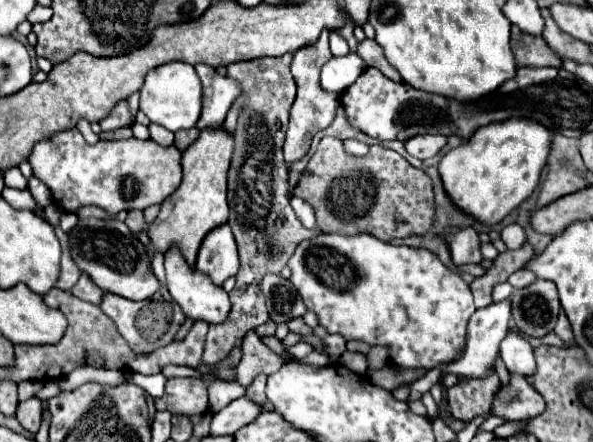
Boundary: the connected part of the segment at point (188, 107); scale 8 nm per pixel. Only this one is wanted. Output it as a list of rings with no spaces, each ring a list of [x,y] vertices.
[[[172,61],[166,65],[160,65],[156,69],[152,69],[146,79],[144,85],[140,87],[140,111],[144,111],[144,115],[156,123],[166,127],[168,131],[180,131],[180,129],[190,129],[196,125],[200,111],[202,111],[202,85],[200,79],[194,71],[192,65],[182,63],[182,61]]]

